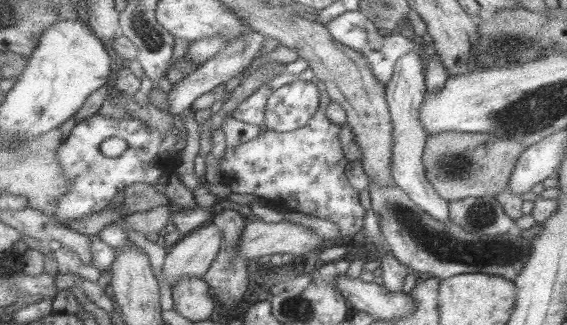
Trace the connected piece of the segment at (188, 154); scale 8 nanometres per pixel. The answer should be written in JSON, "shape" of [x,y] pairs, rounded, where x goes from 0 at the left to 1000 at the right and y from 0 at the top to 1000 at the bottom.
{"shape":[[[340,345],[330,354],[325,385],[332,406],[330,443],[319,474],[316,508],[309,517],[309,526],[319,542],[323,566],[344,588],[351,572],[360,572],[356,548],[351,548],[342,526],[344,489],[356,455],[354,397],[342,363]]]}

